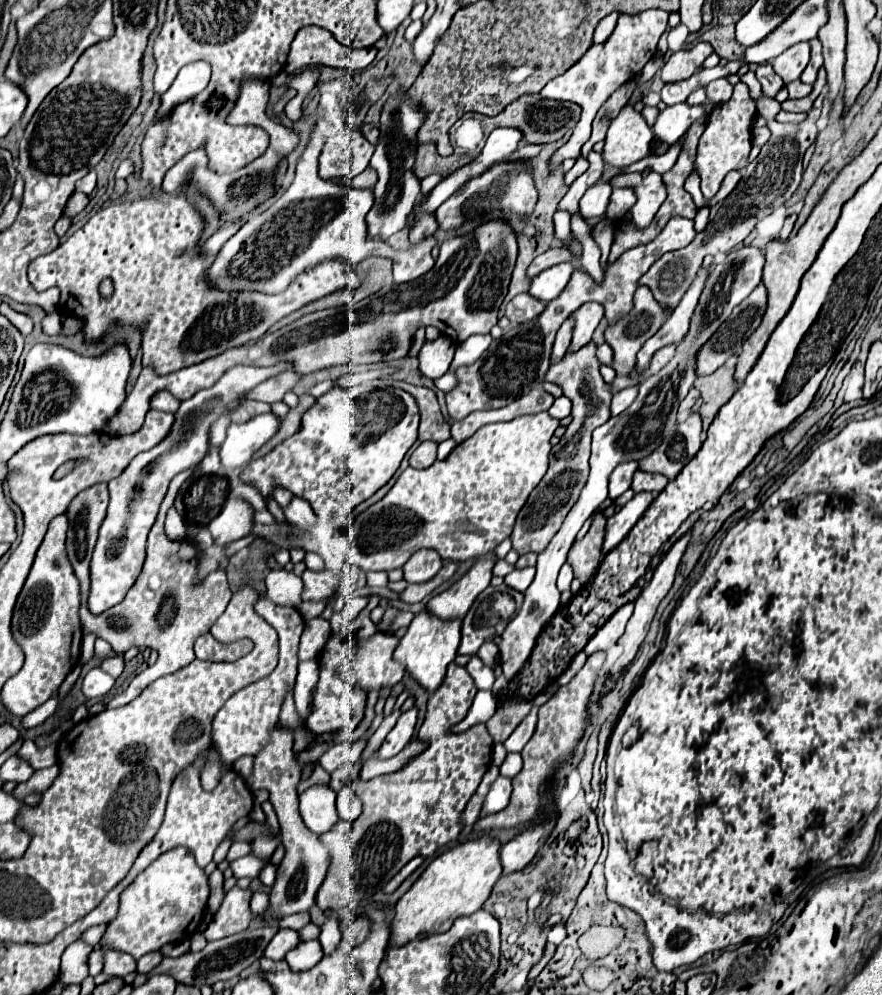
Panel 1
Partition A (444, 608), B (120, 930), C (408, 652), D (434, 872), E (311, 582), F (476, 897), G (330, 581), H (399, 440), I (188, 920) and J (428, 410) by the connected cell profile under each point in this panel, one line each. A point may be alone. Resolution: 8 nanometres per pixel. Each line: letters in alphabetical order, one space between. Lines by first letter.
A
B I
C
D F
E G
H
J

